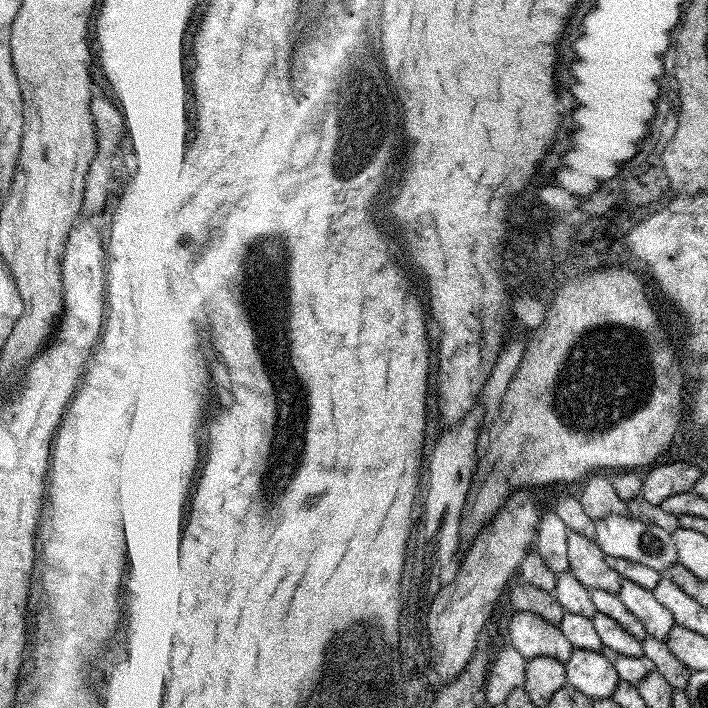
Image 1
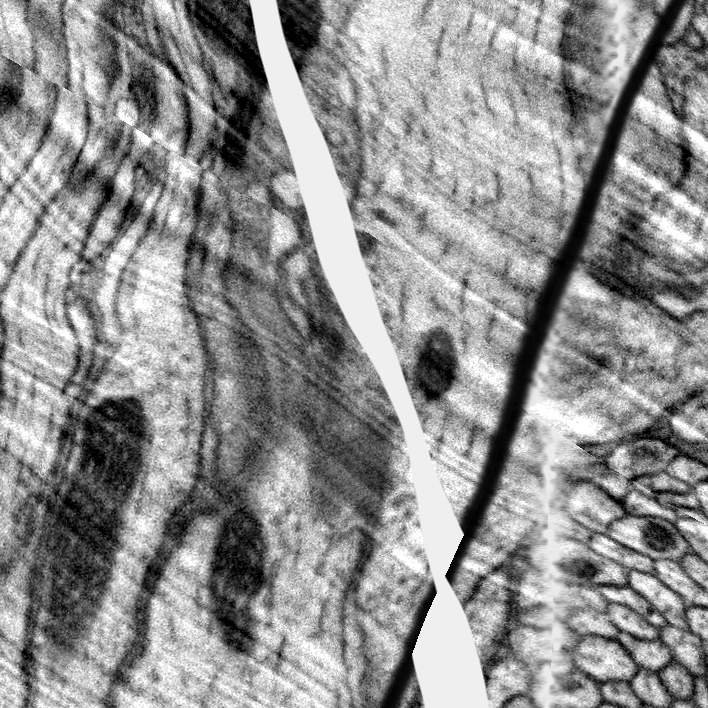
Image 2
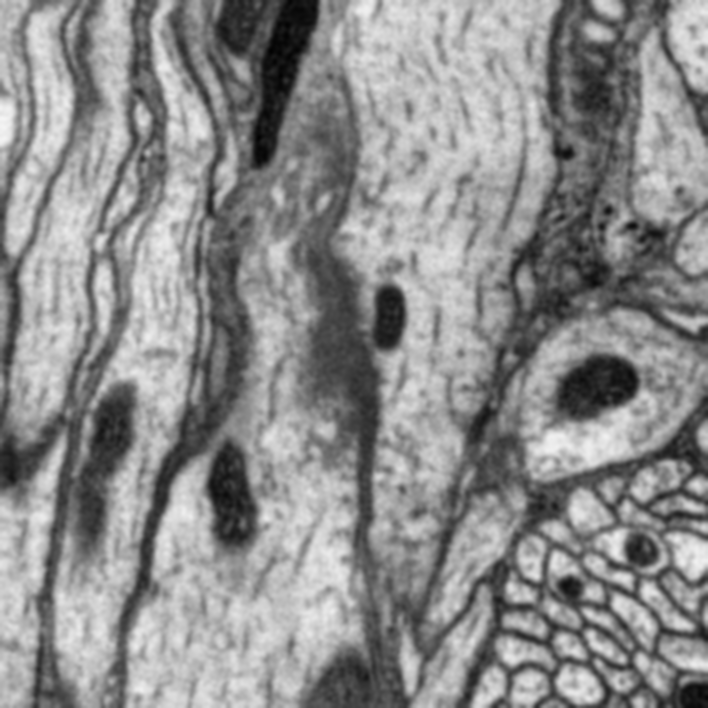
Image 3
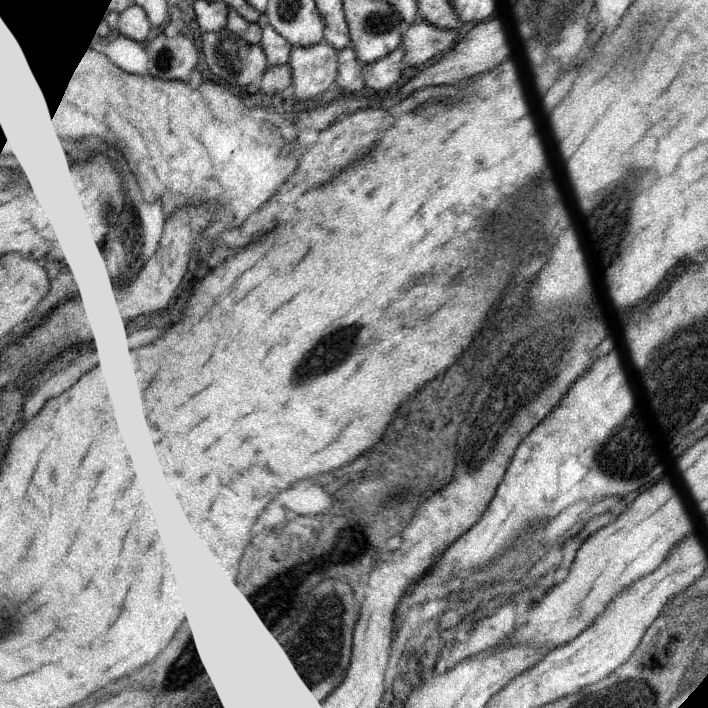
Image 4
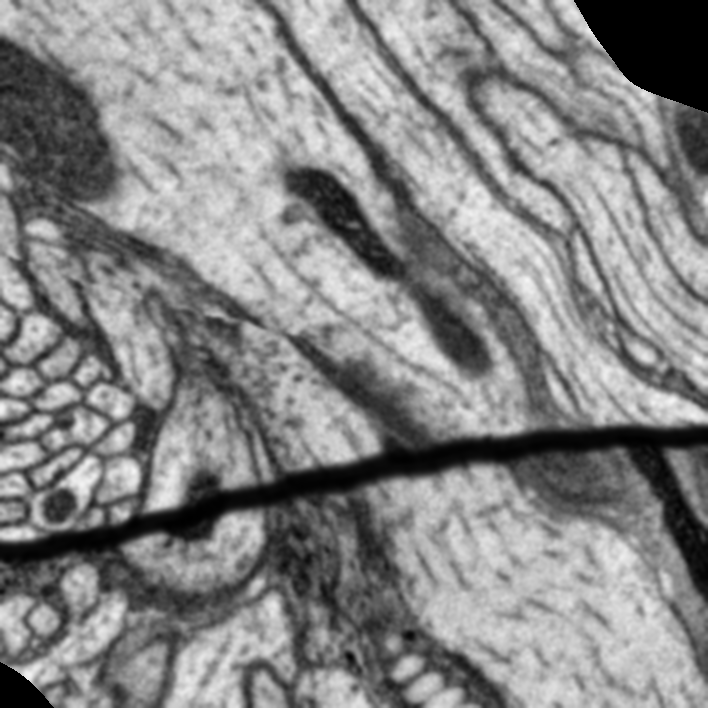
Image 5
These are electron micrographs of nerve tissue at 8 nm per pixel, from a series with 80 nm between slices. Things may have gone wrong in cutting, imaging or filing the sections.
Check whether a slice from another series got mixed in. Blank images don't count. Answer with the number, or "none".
none

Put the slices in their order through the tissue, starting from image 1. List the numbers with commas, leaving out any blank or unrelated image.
1, 5, 3, 2, 4

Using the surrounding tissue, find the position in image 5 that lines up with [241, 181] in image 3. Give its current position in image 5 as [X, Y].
[549, 404]

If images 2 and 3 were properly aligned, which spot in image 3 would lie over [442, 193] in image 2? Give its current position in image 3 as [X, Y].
[418, 169]

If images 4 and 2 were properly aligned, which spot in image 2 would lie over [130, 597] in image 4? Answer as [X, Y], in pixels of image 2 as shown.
[413, 72]

